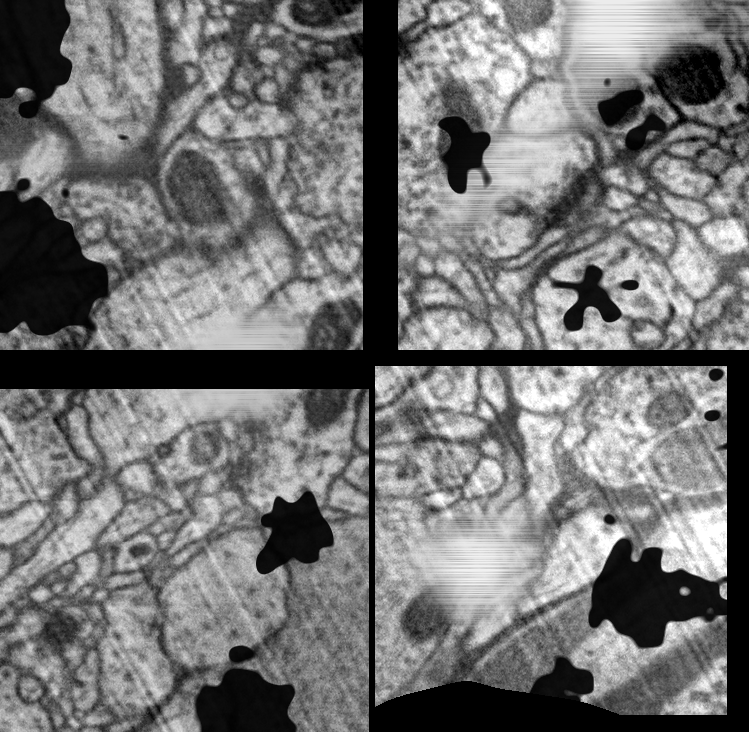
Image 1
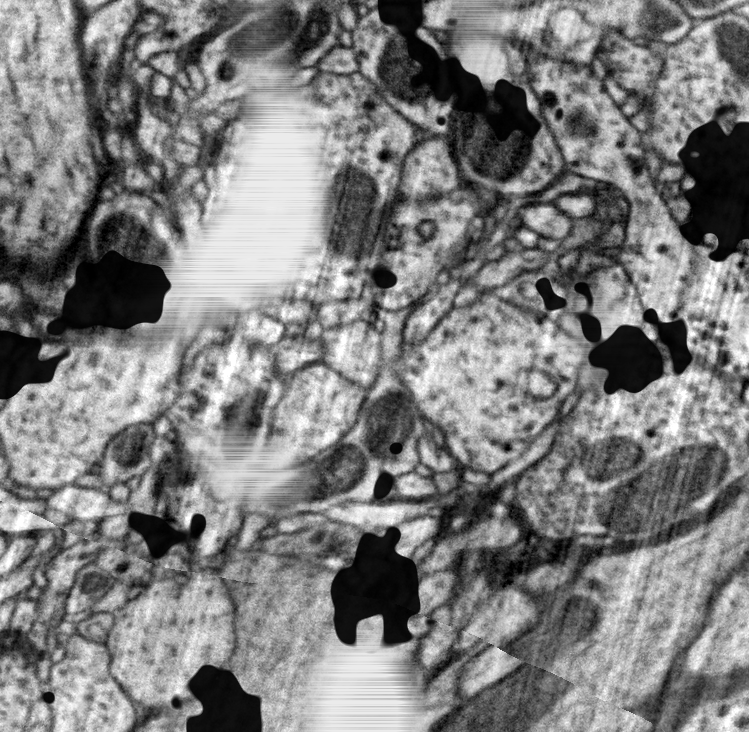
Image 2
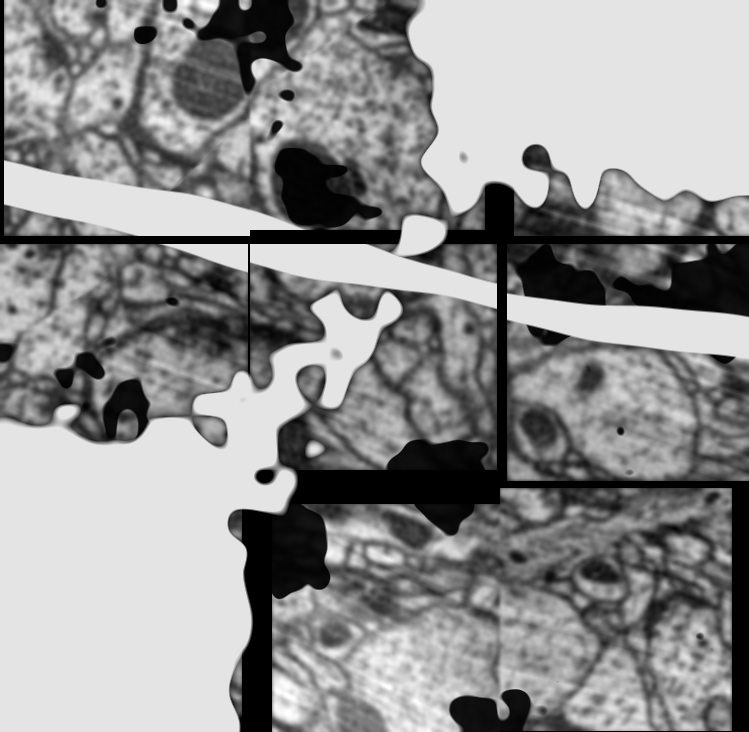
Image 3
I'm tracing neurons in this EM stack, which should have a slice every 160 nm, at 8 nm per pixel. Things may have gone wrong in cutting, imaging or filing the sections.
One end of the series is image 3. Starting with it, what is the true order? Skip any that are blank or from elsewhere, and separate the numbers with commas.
3, 2, 1

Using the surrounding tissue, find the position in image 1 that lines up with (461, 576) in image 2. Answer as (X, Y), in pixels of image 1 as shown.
(524, 524)

